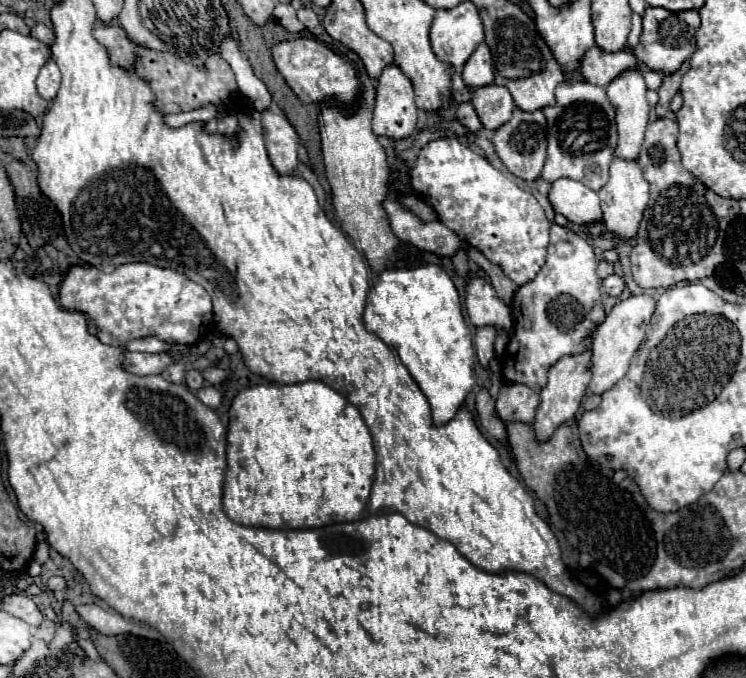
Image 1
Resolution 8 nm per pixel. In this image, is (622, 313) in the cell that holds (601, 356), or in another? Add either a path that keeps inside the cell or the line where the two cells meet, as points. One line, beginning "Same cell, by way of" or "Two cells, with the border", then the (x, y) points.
Same cell, by way of (606, 351), (606, 339)

